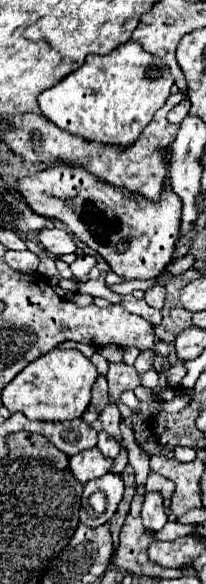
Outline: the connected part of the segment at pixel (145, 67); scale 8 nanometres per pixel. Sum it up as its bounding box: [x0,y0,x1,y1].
[38,42,174,144]

